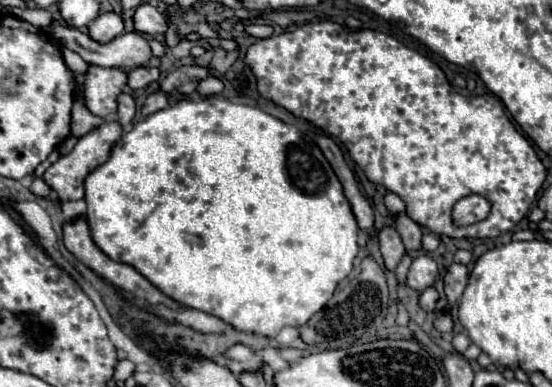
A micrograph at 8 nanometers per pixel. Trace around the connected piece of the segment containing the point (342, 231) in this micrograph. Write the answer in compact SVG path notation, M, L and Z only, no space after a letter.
M193 92L172 107L148 115L144 121L136 123L134 129L112 147L108 161L98 165L84 181L88 213L86 221L92 231L94 243L114 261L132 265L138 269L154 287L172 297L174 301L216 315L228 321L232 327L258 333L264 337L276 337L282 327L302 327L314 313L318 313L334 295L336 285L346 279L352 271L352 261L358 255L358 223L352 213L348 199L344 197L342 185L334 175L330 163L322 151L310 143L294 125L288 125L272 115L268 115L256 105L238 103L222 95L202 97Z

